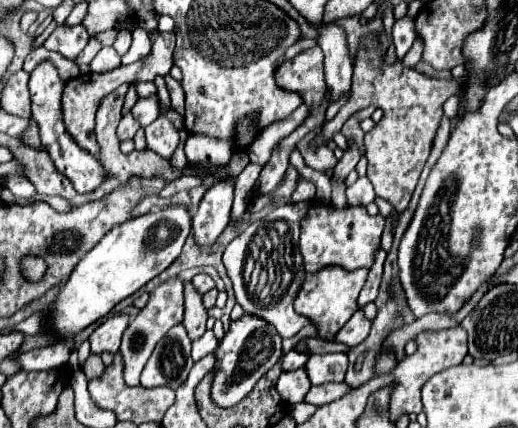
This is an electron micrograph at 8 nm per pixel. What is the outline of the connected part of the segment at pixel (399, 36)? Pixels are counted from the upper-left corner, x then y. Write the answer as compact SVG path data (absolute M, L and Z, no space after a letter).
M404 16L404 18L396 20L394 28L392 28L392 42L394 42L398 58L404 58L404 54L411 49L414 40L416 40L414 20L410 16Z

